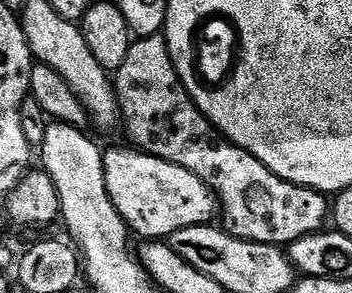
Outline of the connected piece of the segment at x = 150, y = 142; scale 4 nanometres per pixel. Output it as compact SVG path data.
M165 34L135 38L128 49L128 57L124 57L124 65L120 65L112 82L114 94L118 97L120 123L123 128L126 126L126 135L131 139L129 142L147 155L155 155L188 169L188 173L194 173L204 185L210 187L215 200L220 204L221 226L230 234L249 243L289 245L300 237L317 235L327 226L328 199L323 192L276 177L276 173L272 173L259 159L252 157L252 153L231 143L194 104L194 99L186 92L186 86L174 67Z

